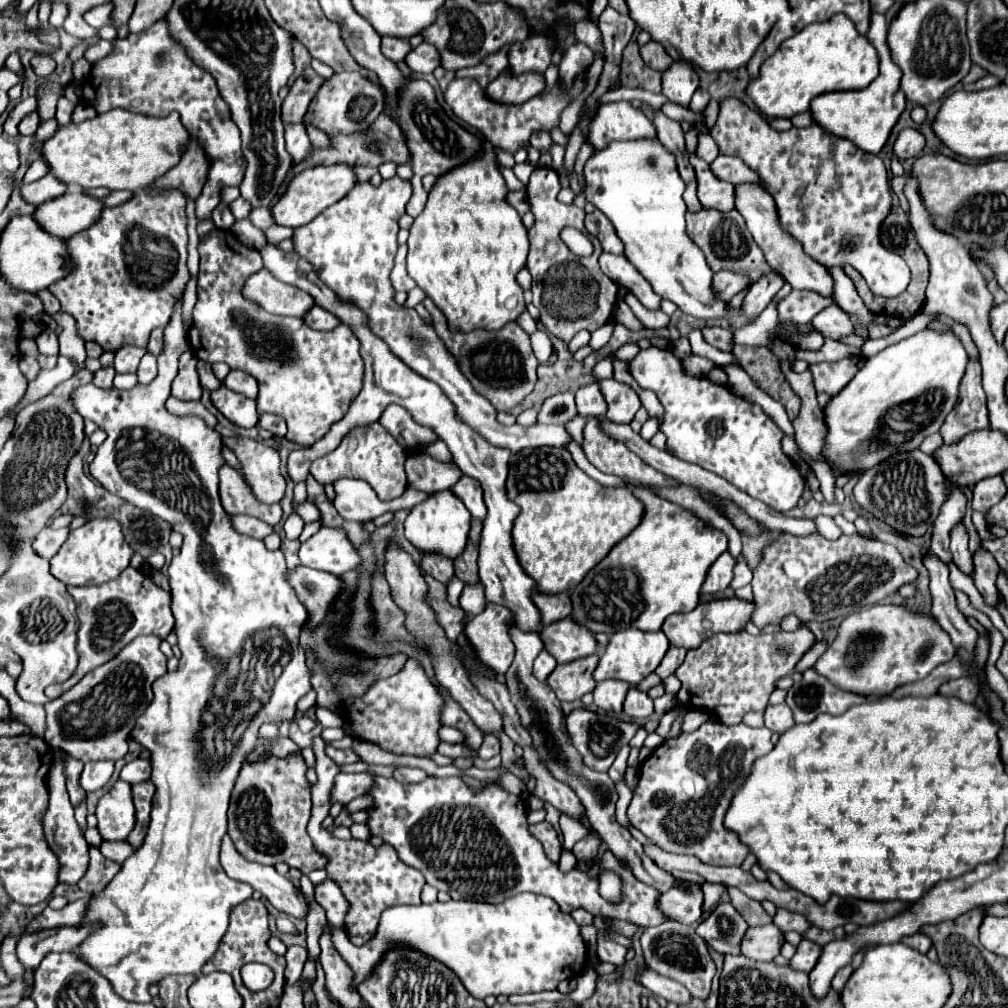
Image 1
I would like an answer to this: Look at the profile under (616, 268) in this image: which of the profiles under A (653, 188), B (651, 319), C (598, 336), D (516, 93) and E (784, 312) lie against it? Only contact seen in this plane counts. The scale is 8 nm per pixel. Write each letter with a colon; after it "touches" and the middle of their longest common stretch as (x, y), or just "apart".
A: touches (643, 276)
B: touches (640, 302)
C: apart
D: apart
E: apart

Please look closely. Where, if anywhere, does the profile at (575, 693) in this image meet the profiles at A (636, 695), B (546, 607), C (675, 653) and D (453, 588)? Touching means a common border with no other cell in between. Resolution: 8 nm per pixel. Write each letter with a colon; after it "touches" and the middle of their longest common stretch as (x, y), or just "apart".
A: apart
B: apart
C: apart
D: apart

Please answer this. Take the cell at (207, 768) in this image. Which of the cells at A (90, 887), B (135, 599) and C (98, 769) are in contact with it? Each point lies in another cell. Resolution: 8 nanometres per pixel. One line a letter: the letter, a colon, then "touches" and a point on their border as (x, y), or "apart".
A: touches (108, 882)
B: touches (171, 611)
C: apart

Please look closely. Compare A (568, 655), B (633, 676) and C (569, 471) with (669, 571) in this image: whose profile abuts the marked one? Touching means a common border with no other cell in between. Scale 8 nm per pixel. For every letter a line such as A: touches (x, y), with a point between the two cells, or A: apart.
A: touches (582, 625)
B: touches (636, 629)
C: touches (620, 540)

